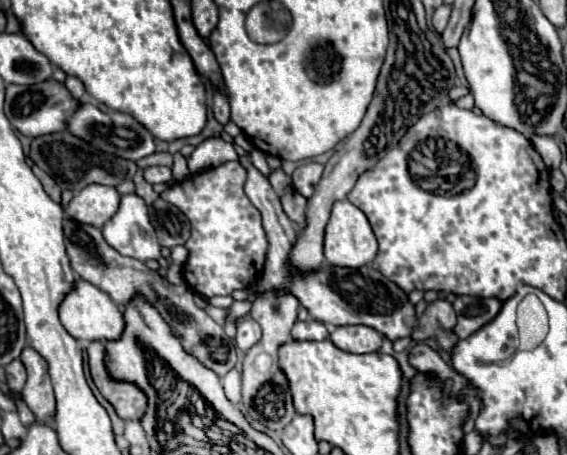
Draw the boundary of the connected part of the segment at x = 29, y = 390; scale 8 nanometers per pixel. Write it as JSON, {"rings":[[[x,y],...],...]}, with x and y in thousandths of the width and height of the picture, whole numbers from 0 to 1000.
{"rings":[[[46,760],[39,769],[35,791],[49,813],[49,835],[46,848],[39,853],[42,884],[53,892],[53,901],[63,910],[67,923],[78,923],[81,914],[95,914],[99,879],[95,879],[81,791],[56,760]]]}

